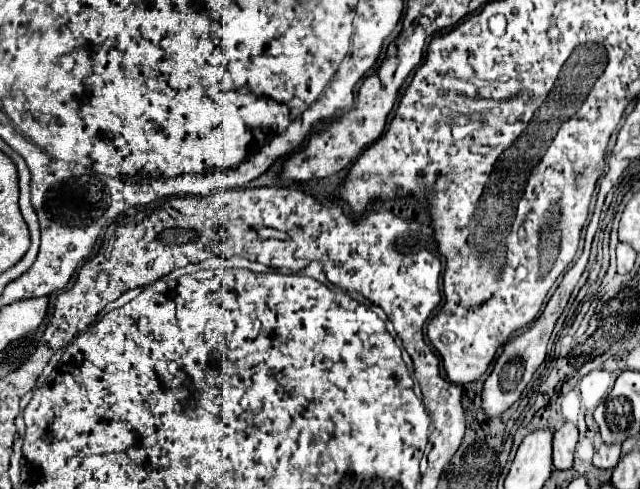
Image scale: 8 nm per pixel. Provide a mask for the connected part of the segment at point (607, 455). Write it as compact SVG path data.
M603 443L599 447L599 451L593 455L593 465L601 467L601 469L613 469L619 461L619 455L621 455L621 445Z

